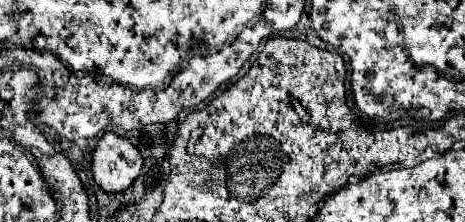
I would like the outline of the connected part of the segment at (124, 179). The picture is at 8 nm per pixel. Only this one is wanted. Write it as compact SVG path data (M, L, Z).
M105 132L91 156L93 180L105 192L121 192L133 184L141 172L143 158L139 150L125 138Z

